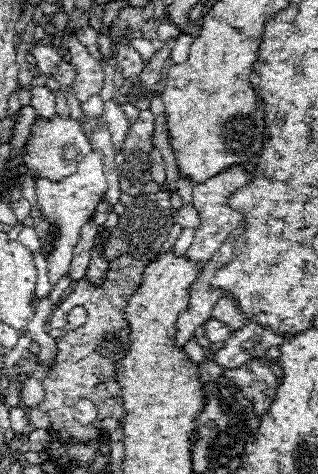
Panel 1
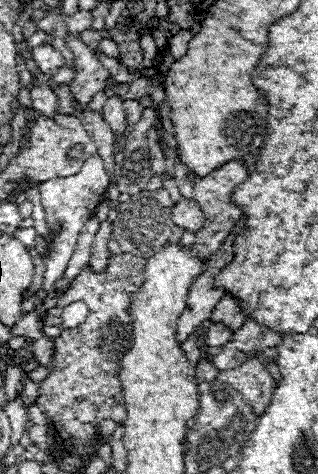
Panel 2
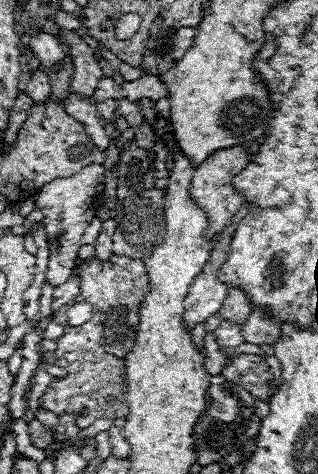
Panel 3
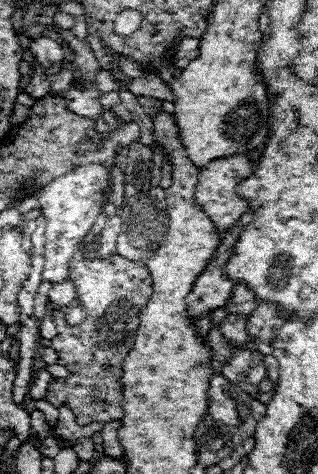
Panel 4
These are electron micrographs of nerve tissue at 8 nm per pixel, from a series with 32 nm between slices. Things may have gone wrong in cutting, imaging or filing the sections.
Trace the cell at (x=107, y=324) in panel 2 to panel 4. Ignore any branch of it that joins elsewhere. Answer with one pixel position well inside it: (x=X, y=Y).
(x=113, y=291)

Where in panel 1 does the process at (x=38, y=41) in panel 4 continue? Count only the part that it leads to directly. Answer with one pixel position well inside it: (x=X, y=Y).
(x=48, y=58)

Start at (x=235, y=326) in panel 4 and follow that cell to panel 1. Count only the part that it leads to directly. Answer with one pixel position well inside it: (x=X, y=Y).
(x=215, y=332)

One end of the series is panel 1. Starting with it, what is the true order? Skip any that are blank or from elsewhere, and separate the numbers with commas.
1, 2, 3, 4

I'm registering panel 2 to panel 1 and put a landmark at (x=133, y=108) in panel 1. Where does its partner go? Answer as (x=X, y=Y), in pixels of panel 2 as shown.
(x=135, y=105)

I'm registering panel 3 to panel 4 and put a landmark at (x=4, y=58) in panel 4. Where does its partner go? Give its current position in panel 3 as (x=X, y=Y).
(x=5, y=52)

